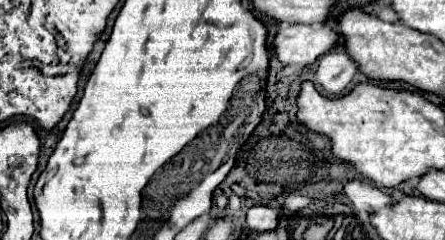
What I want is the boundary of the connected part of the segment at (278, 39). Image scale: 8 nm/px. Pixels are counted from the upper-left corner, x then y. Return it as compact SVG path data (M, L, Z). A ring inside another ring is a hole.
M281 25L273 39L273 53L287 65L311 65L319 55L337 43L337 33L329 27Z

